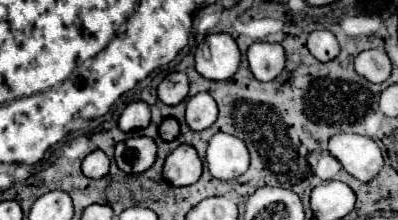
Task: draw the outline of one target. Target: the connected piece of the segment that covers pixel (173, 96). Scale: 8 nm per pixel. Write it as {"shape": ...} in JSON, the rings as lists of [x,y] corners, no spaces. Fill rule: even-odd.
{"shape":[[[172,72],[158,84],[158,98],[168,106],[180,104],[188,96],[188,78],[184,72]]]}

